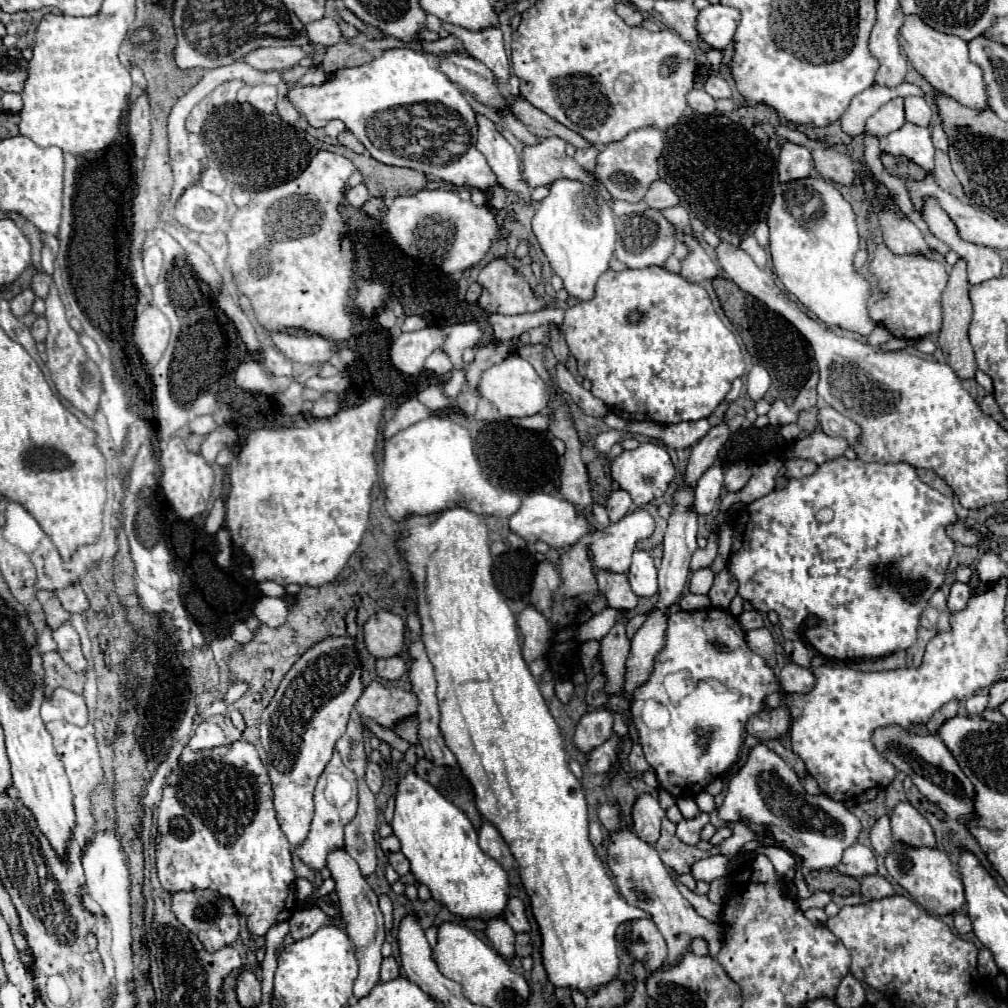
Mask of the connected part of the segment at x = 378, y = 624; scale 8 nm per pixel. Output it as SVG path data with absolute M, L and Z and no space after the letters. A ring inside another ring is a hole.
M380 611L364 623L364 645L374 659L396 657L404 649L404 641L406 625L398 615Z

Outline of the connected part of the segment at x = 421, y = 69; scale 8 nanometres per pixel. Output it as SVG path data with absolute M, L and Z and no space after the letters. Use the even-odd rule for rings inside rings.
M408 47L388 49L380 57L364 63L360 67L344 67L332 73L322 85L300 85L294 83L286 99L304 115L310 127L326 127L330 121L340 119L346 129L366 147L366 151L384 165L410 167L426 175L440 177L458 187L476 187L488 191L496 185L496 177L486 163L486 157L476 147L478 141L478 121L470 103L464 99L460 89L438 71L422 51ZM416 103L444 105L446 109L458 113L458 117L438 117L414 119L410 107ZM420 121L418 125L410 125ZM412 129L426 129L426 137L414 137Z

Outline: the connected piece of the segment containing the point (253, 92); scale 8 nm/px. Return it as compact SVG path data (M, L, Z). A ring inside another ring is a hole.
M256 85L250 89L246 101L260 113L274 113L276 87L274 85Z

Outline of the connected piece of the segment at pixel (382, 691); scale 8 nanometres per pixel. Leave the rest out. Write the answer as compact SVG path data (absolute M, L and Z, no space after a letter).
M370 683L354 705L354 711L366 721L374 721L382 727L394 727L398 721L416 713L418 699L412 691L386 689L382 683Z

